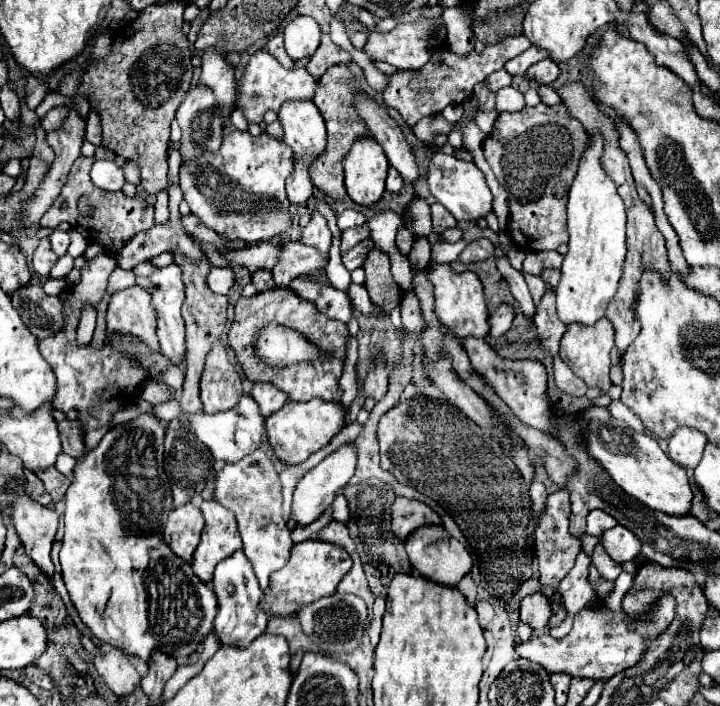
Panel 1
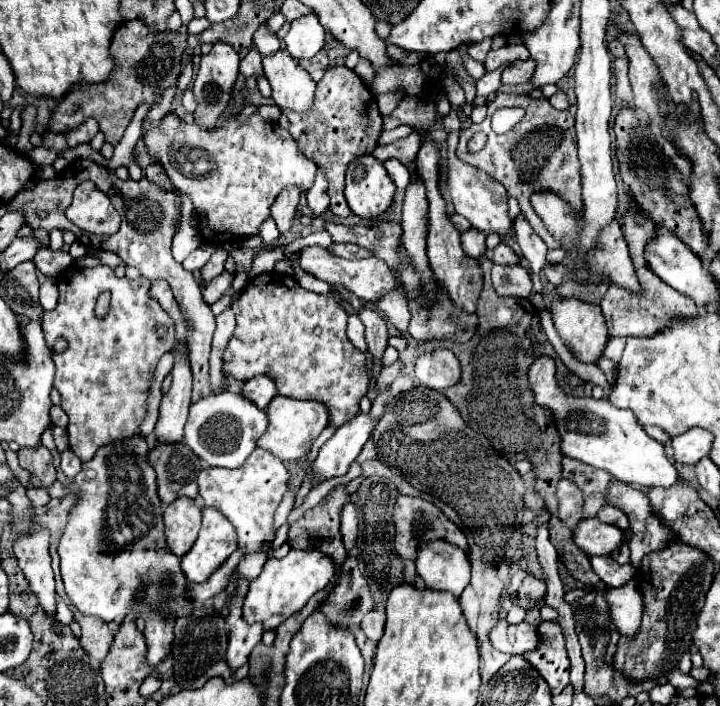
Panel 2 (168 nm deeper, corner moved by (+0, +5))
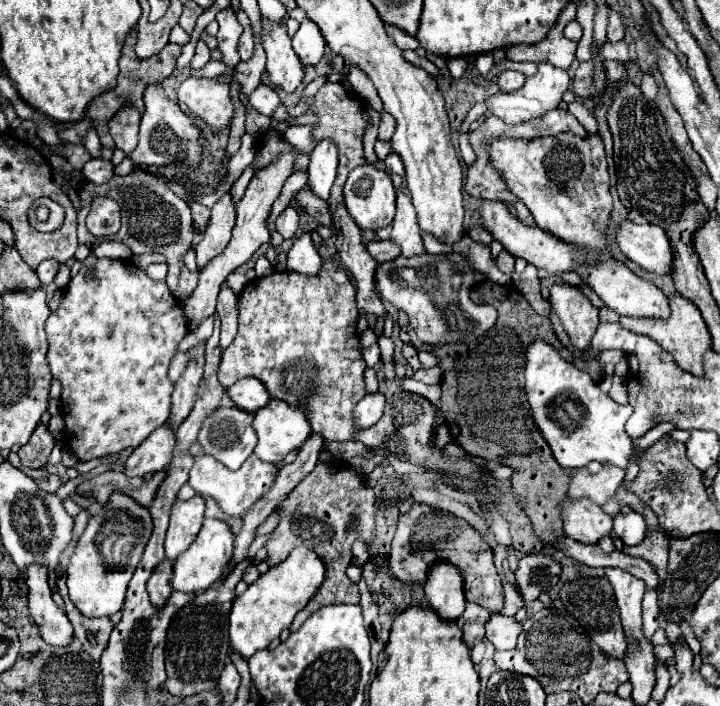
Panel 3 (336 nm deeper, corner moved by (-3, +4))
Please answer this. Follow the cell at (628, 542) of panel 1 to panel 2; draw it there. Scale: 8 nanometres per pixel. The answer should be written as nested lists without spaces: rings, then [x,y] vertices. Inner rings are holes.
[[[585,517],[577,523],[577,529],[573,529],[573,541],[585,555],[609,555],[615,547],[623,543],[623,531],[615,525],[601,523],[597,517]]]

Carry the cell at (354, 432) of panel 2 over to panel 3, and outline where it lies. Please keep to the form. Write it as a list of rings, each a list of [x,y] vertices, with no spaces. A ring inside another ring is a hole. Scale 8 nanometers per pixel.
[[[366,394],[354,408],[354,424],[356,430],[366,430],[374,426],[382,418],[384,410],[384,394]]]

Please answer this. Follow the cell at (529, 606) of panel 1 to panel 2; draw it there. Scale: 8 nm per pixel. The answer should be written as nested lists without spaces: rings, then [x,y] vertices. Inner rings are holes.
[[[527,573],[527,575],[525,575],[525,579],[521,581],[519,595],[521,595],[521,599],[523,599],[523,601],[531,601],[531,603],[533,603],[533,601],[537,601],[537,599],[545,597],[545,589],[547,589],[545,579],[535,577],[533,573]]]

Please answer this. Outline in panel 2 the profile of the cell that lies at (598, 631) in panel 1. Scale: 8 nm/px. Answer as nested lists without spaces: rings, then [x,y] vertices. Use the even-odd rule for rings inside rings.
[[[499,619],[497,625],[489,631],[489,641],[495,649],[507,655],[521,655],[537,647],[539,635],[537,635],[537,627],[525,621],[511,625],[505,619]]]

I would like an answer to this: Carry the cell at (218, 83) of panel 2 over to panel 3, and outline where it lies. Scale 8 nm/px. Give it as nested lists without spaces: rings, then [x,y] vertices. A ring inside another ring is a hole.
[[[230,8],[218,12],[216,20],[220,24],[220,30],[216,34],[216,40],[218,40],[218,50],[222,52],[222,62],[226,66],[234,68],[240,62],[236,44],[238,44],[238,38],[240,38],[240,34],[242,34],[244,28],[240,26],[240,22],[236,20],[236,16],[234,16],[234,12]]]

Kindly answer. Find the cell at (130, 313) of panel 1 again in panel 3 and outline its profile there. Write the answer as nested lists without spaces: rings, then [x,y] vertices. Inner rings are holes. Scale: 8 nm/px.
[[[90,254],[84,262],[82,262],[82,268],[80,272],[70,280],[66,292],[64,292],[64,298],[58,306],[56,312],[52,312],[46,320],[46,336],[48,336],[48,364],[50,364],[50,370],[54,374],[56,380],[60,380],[62,384],[62,414],[64,414],[64,422],[66,422],[66,428],[64,428],[64,434],[62,434],[62,440],[64,444],[76,454],[76,458],[80,458],[82,462],[86,460],[94,460],[94,458],[102,458],[102,456],[108,456],[108,454],[116,454],[128,446],[138,446],[142,444],[148,434],[152,430],[156,430],[160,424],[166,422],[166,418],[170,416],[170,396],[172,396],[172,390],[174,390],[174,384],[168,380],[168,364],[170,360],[174,358],[176,354],[176,348],[180,344],[180,340],[188,334],[188,326],[184,322],[184,314],[180,312],[180,302],[176,298],[172,298],[166,282],[156,282],[156,280],[150,280],[142,268],[136,268],[132,266],[130,262],[126,260],[110,260],[110,258],[96,258],[94,254]],[[90,268],[94,268],[94,276],[88,276]]]

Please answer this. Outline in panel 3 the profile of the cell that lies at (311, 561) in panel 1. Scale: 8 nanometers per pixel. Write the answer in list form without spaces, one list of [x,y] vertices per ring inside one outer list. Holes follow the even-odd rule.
[[[304,546],[292,550],[292,554],[284,562],[260,574],[260,578],[250,584],[242,596],[234,600],[228,628],[230,646],[244,658],[250,658],[256,650],[266,648],[272,640],[280,636],[282,630],[290,626],[294,616],[312,600],[312,596],[324,584],[324,578],[326,566],[312,550]]]

